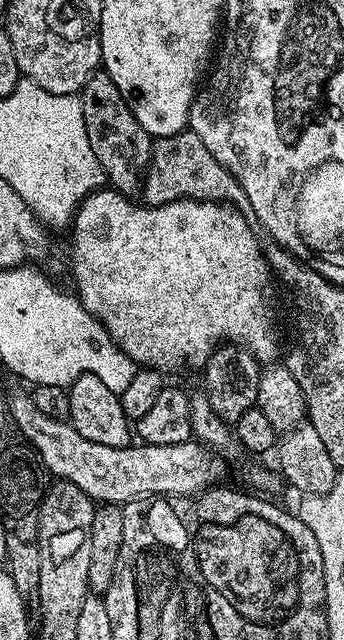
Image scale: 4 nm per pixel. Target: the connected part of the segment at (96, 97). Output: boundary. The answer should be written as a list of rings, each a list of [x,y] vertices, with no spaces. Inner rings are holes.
[[[98,70],[94,76],[87,78],[83,90],[79,94],[83,106],[83,118],[87,126],[87,138],[91,142],[91,150],[95,150],[95,158],[99,158],[99,166],[103,166],[106,181],[112,191],[123,196],[136,197],[143,188],[143,173],[153,157],[153,140],[139,126],[135,114],[131,114],[131,106],[119,94],[119,86],[111,82],[104,70]]]

